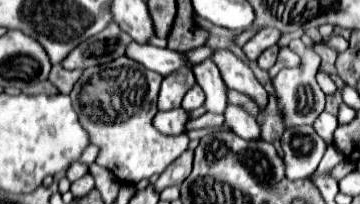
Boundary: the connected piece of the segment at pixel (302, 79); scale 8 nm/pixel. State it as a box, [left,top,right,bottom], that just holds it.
[271,40,325,128]

